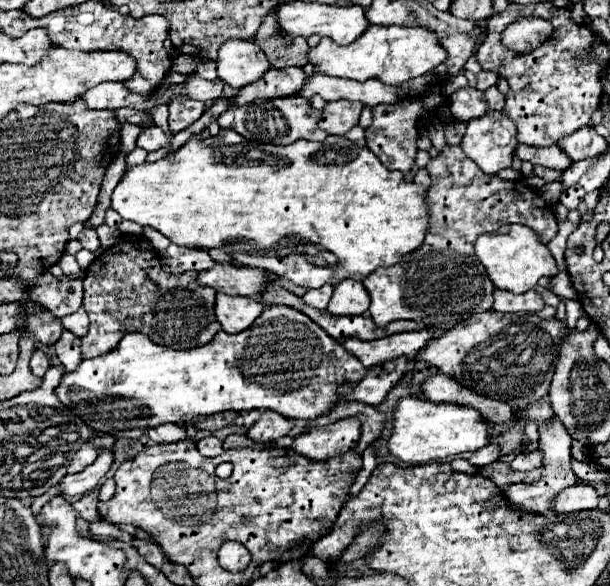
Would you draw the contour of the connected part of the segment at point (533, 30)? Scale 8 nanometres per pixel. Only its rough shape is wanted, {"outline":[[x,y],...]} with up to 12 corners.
{"outline":[[530,17],[508,25],[502,41],[528,53],[548,41],[550,21]]}

